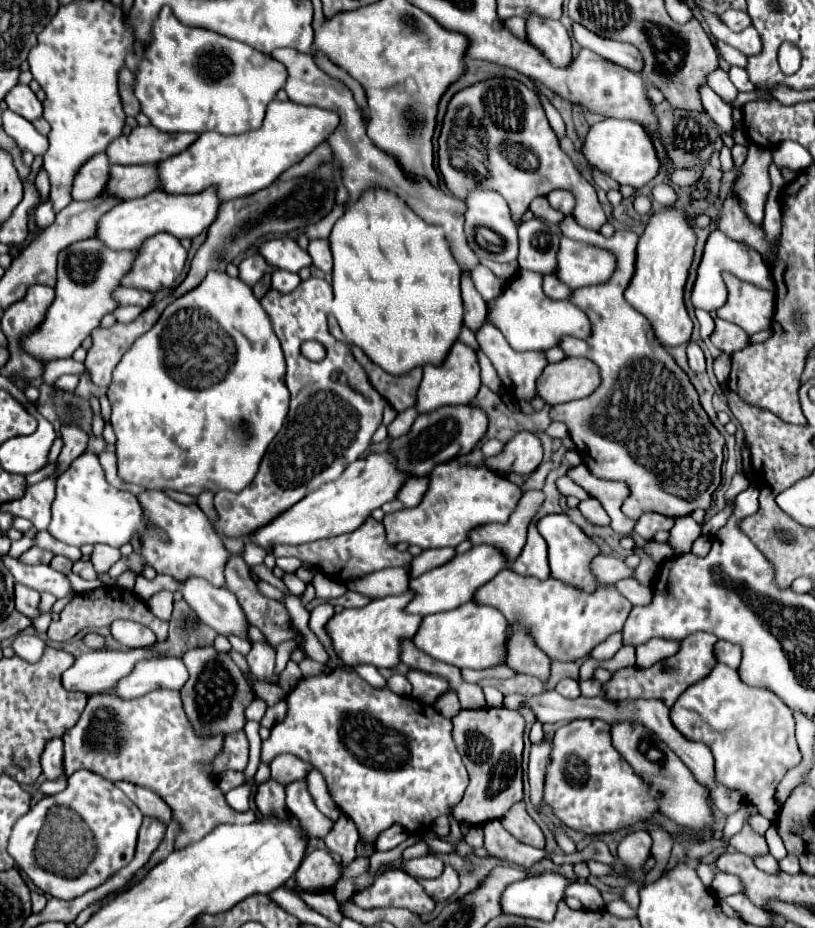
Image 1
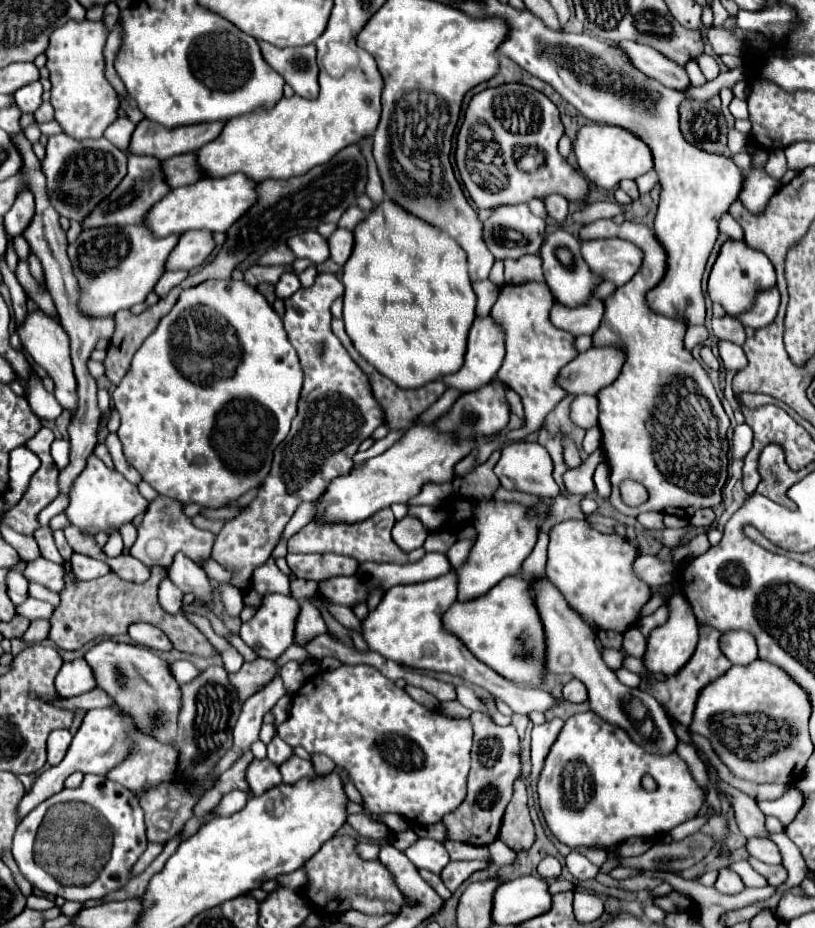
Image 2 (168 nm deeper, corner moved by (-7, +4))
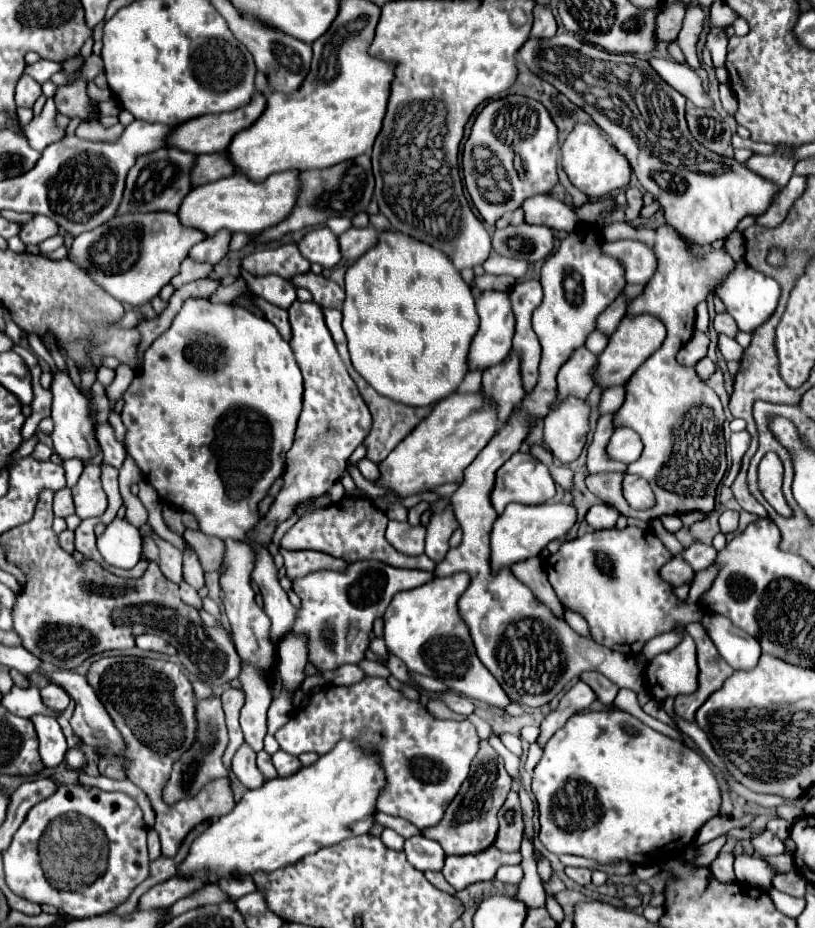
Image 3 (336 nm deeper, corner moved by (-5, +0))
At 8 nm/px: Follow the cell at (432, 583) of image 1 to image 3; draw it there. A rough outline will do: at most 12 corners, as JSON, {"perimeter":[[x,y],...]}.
{"perimeter":[[509,504],[491,570],[537,556],[575,524],[571,504]]}

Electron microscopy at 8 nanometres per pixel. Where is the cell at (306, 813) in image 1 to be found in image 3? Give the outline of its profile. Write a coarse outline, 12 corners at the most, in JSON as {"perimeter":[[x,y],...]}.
{"perimeter":[[283,750],[273,754],[277,776],[301,770],[299,758]]}

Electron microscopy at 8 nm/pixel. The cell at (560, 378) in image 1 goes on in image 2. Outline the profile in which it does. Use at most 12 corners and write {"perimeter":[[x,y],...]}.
{"perimeter":[[595,346],[561,370],[573,396],[617,380],[623,348]]}

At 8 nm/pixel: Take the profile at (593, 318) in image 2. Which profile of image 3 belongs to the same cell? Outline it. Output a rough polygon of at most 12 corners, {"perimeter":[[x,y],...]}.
{"perimeter":[[627,298],[613,300],[597,318],[595,330],[611,336],[625,316]]}

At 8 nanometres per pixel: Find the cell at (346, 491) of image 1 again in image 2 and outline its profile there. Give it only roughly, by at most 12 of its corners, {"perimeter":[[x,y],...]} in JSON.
{"perimeter":[[415,424],[339,476],[317,518],[361,522],[455,478],[477,442]]}

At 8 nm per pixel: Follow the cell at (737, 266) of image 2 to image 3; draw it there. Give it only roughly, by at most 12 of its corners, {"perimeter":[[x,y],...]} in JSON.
{"perimeter":[[743,260],[715,296],[739,330],[775,312],[781,288]]}

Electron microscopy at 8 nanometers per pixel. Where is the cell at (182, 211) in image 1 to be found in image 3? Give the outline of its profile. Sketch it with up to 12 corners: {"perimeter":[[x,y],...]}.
{"perimeter":[[299,172],[195,186],[177,218],[207,236],[289,216]]}

